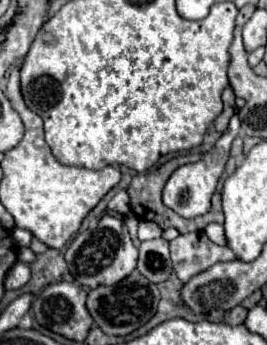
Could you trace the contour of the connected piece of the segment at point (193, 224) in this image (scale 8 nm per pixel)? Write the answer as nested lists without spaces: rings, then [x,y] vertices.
[[[176,157],[168,163],[164,163],[162,167],[158,167],[156,171],[150,171],[150,173],[140,173],[132,179],[130,187],[128,187],[128,195],[130,195],[130,207],[134,211],[134,215],[142,221],[154,221],[158,223],[162,229],[168,229],[168,227],[174,227],[178,229],[180,233],[190,233],[190,231],[204,231],[208,223],[216,221],[216,223],[224,223],[224,215],[222,215],[222,203],[220,203],[220,193],[216,193],[216,197],[212,199],[212,209],[206,213],[206,215],[200,215],[200,217],[194,217],[194,219],[182,219],[180,215],[174,215],[174,211],[170,211],[164,203],[162,203],[162,185],[166,183],[166,179],[174,173],[174,169],[178,169],[180,165],[184,165],[184,157]]]

